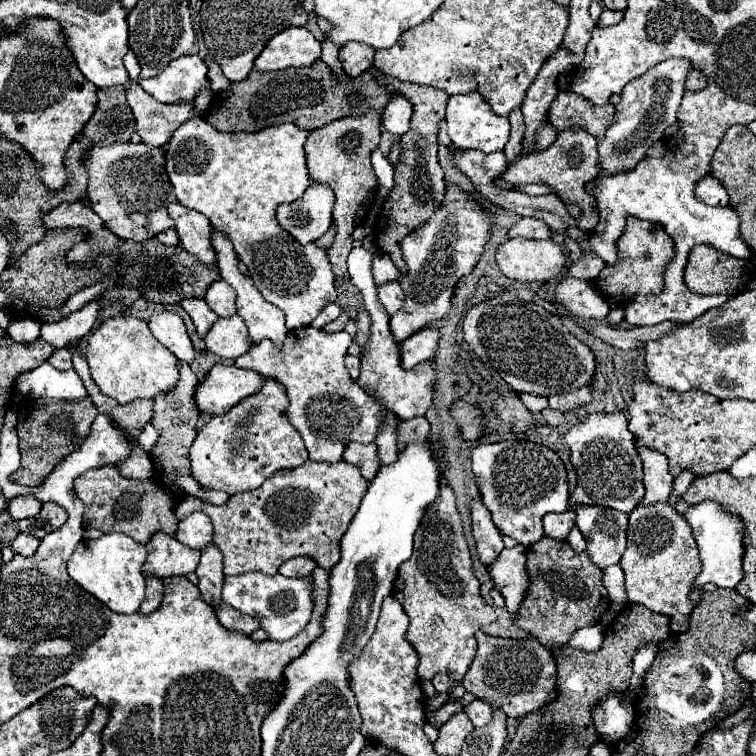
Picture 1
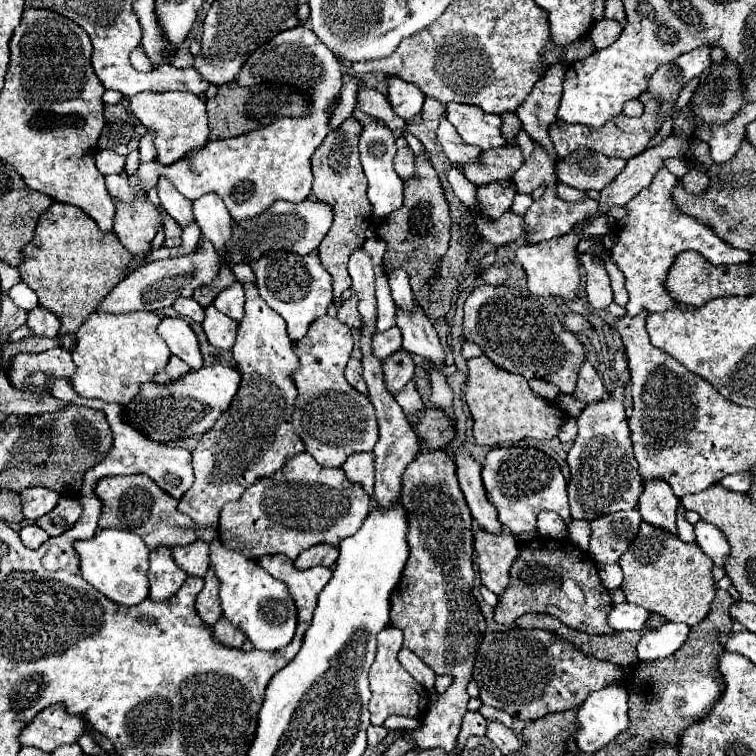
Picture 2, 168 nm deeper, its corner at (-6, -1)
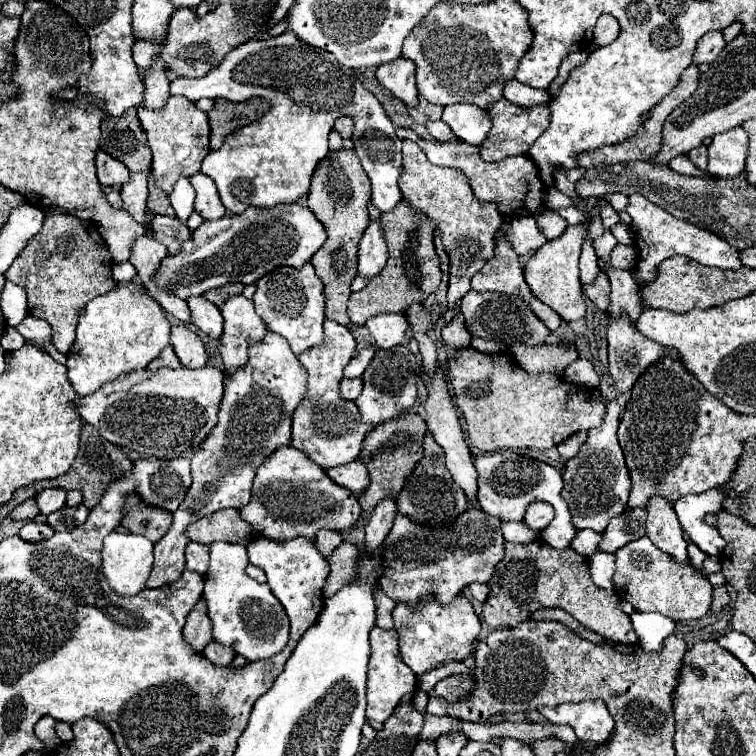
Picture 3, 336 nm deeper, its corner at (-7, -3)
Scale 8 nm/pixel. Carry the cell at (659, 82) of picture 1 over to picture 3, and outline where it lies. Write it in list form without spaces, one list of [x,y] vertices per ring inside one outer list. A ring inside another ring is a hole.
[[[710,31],[708,35],[704,35],[700,41],[698,41],[698,47],[694,51],[694,59],[692,63],[694,65],[702,65],[702,63],[712,63],[718,53],[722,51],[724,47],[724,37],[722,37],[722,31]]]

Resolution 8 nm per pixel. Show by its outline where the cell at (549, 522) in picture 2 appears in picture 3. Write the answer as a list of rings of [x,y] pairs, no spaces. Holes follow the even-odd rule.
[[[532,503],[532,507],[528,507],[524,515],[524,523],[534,531],[546,529],[552,523],[552,519],[554,519],[554,511],[552,507],[548,507],[548,503]]]

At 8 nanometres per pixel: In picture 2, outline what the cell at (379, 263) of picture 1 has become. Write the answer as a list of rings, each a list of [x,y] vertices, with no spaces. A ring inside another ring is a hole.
[[[391,271],[389,275],[389,287],[391,287],[391,293],[393,293],[393,299],[397,303],[399,309],[403,311],[415,311],[415,305],[417,299],[409,287],[409,277],[405,271]]]

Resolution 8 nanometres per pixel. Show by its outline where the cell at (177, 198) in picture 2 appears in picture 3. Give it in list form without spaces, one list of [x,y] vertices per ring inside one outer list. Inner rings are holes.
[[[168,97],[166,105],[162,109],[146,109],[144,105],[136,107],[138,119],[142,123],[142,129],[148,135],[148,145],[154,153],[152,157],[152,169],[150,177],[154,183],[164,189],[164,193],[172,193],[172,187],[178,177],[192,177],[200,171],[202,159],[208,155],[210,145],[210,125],[204,111],[200,111],[192,101],[184,97]]]

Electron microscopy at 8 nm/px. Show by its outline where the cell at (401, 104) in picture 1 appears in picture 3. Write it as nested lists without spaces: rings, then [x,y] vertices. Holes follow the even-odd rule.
[[[396,59],[396,63],[384,63],[376,71],[376,79],[404,105],[418,107],[418,89],[414,81],[414,63],[410,59]]]

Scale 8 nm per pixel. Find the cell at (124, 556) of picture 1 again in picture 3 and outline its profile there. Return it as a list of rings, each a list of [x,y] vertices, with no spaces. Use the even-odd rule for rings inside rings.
[[[112,531],[102,545],[102,573],[108,581],[108,585],[112,587],[112,591],[116,591],[122,597],[130,597],[140,593],[146,587],[146,579],[150,575],[152,569],[152,541],[148,541],[142,535],[134,535],[134,533],[118,533]]]

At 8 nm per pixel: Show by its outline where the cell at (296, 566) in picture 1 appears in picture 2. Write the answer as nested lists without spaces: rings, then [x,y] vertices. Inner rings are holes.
[[[327,543],[323,545],[313,545],[311,549],[305,549],[297,559],[295,559],[295,567],[297,569],[309,569],[315,565],[323,565],[323,567],[333,567],[335,561],[339,557],[339,549],[331,547]]]

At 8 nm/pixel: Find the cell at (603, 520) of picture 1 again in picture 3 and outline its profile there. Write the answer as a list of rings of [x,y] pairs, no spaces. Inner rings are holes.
[[[628,509],[626,513],[614,517],[602,533],[602,541],[598,543],[598,551],[616,553],[620,547],[628,545],[634,539],[644,537],[646,533],[646,511],[644,509]]]

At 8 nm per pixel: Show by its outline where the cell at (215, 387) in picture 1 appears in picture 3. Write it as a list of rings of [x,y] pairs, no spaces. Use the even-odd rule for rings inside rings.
[[[202,367],[202,369],[158,369],[158,371],[132,371],[130,375],[124,375],[104,387],[100,387],[96,393],[88,395],[88,397],[80,397],[76,399],[74,409],[78,411],[78,415],[94,425],[100,435],[104,435],[104,439],[112,441],[114,445],[120,447],[128,447],[132,451],[136,451],[140,457],[156,457],[156,459],[172,459],[172,457],[180,457],[182,453],[194,449],[200,445],[200,441],[204,441],[210,431],[216,427],[216,419],[218,419],[218,407],[224,395],[224,371],[220,371],[218,367]]]

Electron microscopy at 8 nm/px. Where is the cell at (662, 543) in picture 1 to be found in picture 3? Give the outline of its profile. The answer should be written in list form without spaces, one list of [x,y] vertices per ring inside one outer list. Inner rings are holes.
[[[640,537],[620,551],[616,557],[614,587],[620,599],[634,605],[636,611],[656,611],[674,621],[696,621],[702,619],[712,605],[712,583],[690,561],[678,563],[672,555],[660,551],[648,537]]]

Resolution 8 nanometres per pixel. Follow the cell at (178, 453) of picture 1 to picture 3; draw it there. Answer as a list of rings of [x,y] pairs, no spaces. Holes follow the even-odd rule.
[[[166,347],[166,349],[160,353],[160,357],[156,357],[156,359],[148,365],[150,371],[158,371],[160,367],[170,367],[170,369],[182,367],[182,363],[178,361],[178,357],[176,357],[176,353],[174,353],[172,347]]]

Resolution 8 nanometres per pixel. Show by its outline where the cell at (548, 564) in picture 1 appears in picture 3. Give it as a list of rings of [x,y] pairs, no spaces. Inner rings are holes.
[[[536,539],[526,545],[506,543],[506,555],[496,565],[496,575],[492,577],[492,583],[488,583],[488,585],[490,585],[490,595],[488,595],[488,601],[484,603],[482,615],[484,615],[484,621],[494,629],[496,627],[516,627],[518,623],[526,621],[532,611],[542,609],[542,607],[556,607],[556,609],[568,611],[586,629],[602,635],[606,641],[626,643],[626,645],[636,643],[636,633],[632,629],[630,617],[624,611],[620,611],[620,607],[618,607],[618,595],[594,585],[594,581],[588,573],[588,559],[582,557],[580,553],[576,553],[572,547],[558,551],[542,539]]]

